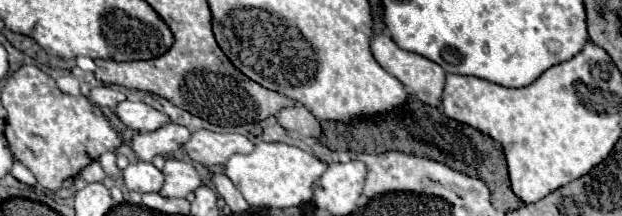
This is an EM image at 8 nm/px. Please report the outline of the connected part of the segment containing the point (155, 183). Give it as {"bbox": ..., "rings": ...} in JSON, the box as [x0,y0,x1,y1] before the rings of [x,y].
{"bbox":[123,163,163,193],"rings":[[[129,163],[127,169],[123,171],[123,181],[125,187],[137,193],[149,193],[149,191],[161,191],[163,187],[163,173],[153,165],[153,163]]]}

